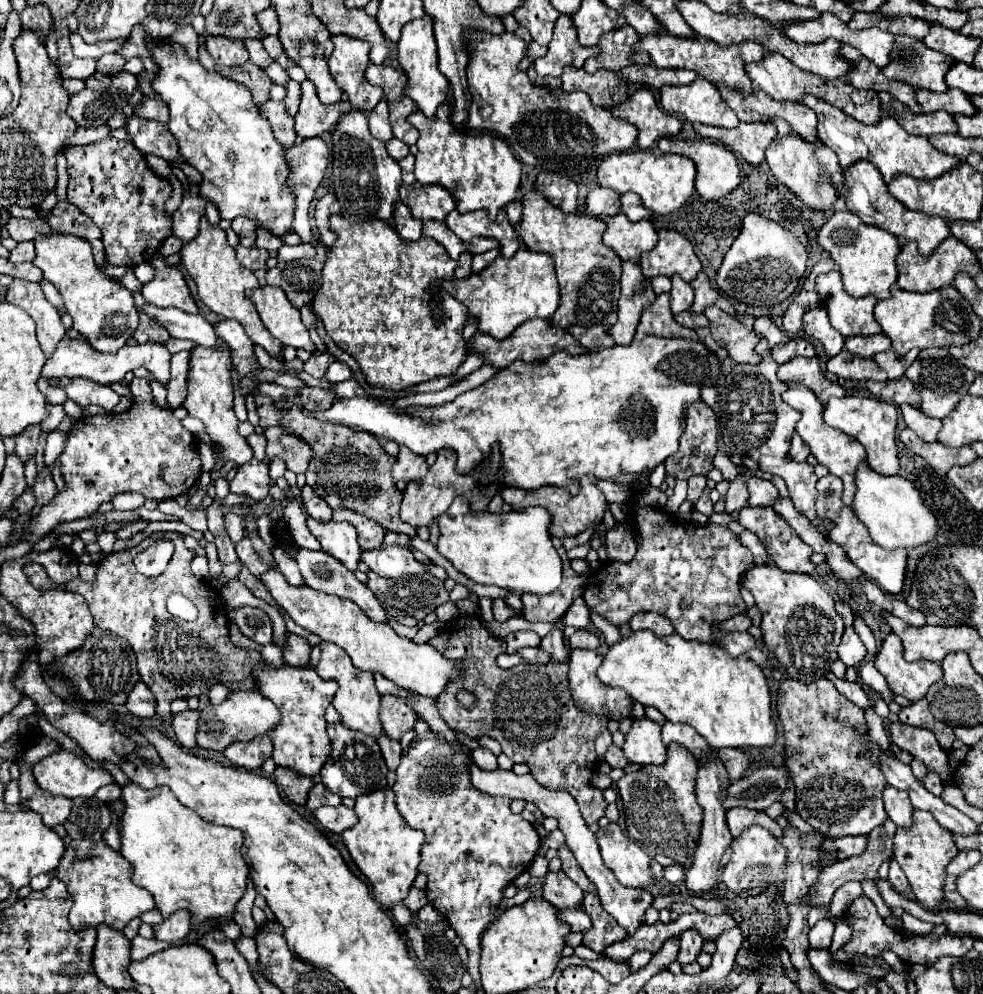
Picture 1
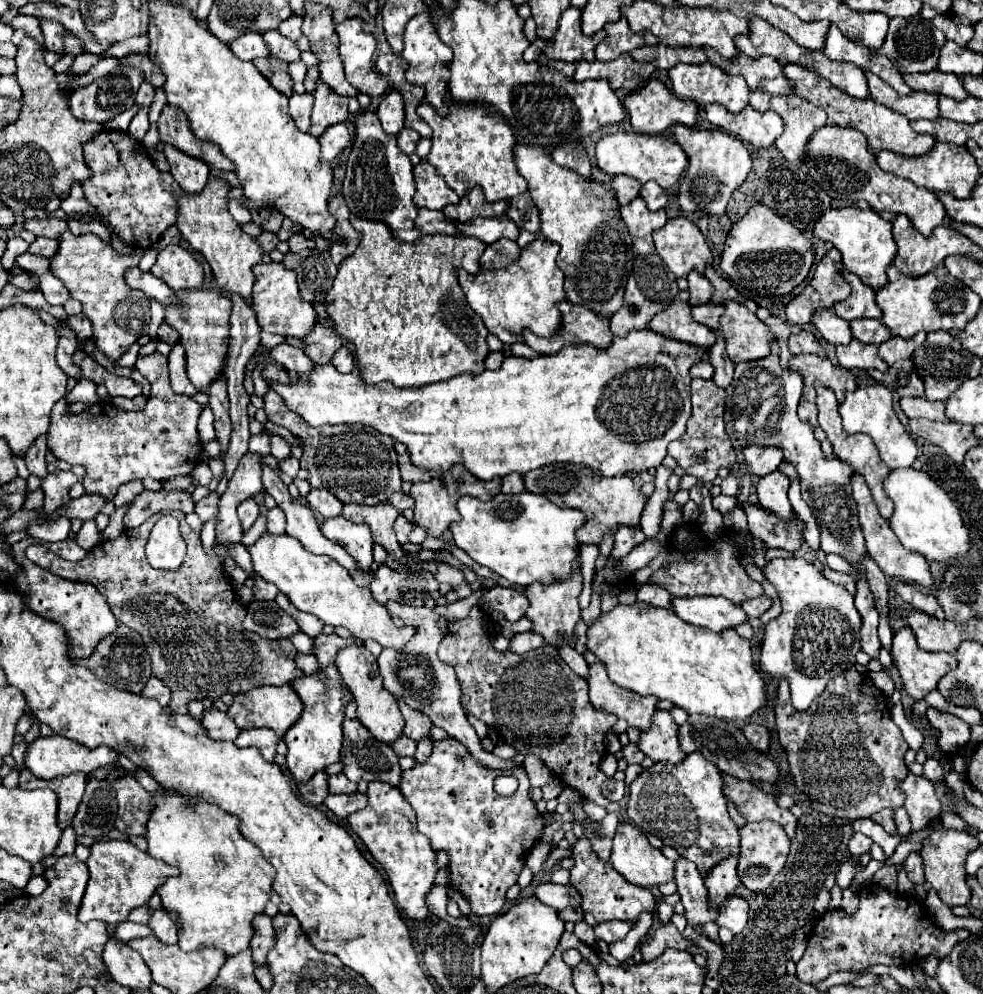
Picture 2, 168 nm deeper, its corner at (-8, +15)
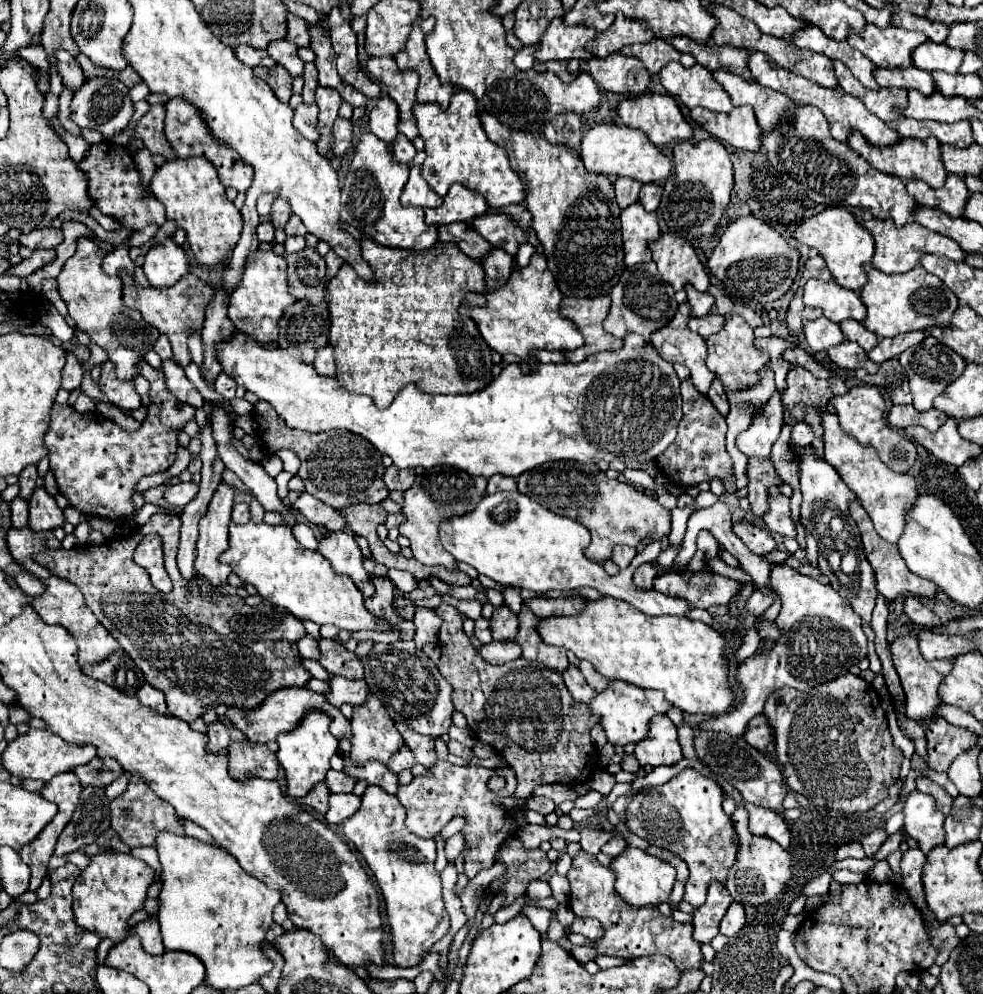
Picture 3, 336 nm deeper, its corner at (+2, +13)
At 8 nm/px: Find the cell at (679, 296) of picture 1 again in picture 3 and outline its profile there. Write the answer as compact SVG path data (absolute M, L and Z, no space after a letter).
M687 285L685 291L687 291L687 301L691 305L691 317L705 317L711 311L715 299L709 293L701 293L691 285Z

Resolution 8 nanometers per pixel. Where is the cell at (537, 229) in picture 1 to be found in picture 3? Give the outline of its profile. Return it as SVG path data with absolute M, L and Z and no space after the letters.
M489 113L481 115L483 127L489 135L489 139L501 147L507 149L511 169L521 177L527 197L525 197L525 207L531 211L533 221L531 227L537 233L537 239L541 241L541 247L545 251L549 269L559 285L559 291L565 297L577 297L577 299L589 299L597 295L609 295L611 287L619 281L619 275L625 269L623 263L623 241L621 241L621 221L619 221L619 205L615 203L615 193L613 185L605 175L595 175L589 173L583 167L583 161L579 155L569 149L569 147L557 147L545 141L543 135L539 133L517 133L507 129L505 125L499 123Z

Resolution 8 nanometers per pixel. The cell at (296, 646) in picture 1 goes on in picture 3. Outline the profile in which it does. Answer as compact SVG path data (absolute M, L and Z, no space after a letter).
M319 639L319 663L331 673L331 675L343 675L347 679L363 679L363 663L361 659L345 649L335 639Z

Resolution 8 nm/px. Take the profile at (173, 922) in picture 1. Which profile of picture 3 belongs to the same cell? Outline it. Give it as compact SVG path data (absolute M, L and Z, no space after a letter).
M149 917L145 921L141 921L139 925L129 929L129 935L139 937L143 949L151 955L161 955L165 951L163 941L161 941L161 933L159 933L159 923L155 917Z

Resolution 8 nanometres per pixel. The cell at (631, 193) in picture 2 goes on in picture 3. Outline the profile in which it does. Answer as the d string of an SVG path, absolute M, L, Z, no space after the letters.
M617 177L613 181L615 187L615 201L621 209L633 205L639 199L639 181L629 179L629 177Z

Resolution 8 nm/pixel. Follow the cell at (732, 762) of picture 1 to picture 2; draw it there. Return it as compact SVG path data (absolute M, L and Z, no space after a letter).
M747 723L747 725L743 727L743 733L747 735L749 743L751 743L755 749L759 749L759 751L763 751L763 753L769 749L769 731L767 731L767 727L757 725L757 723Z

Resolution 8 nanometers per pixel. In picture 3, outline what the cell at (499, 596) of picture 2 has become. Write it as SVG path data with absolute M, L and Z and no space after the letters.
M505 603L493 611L491 631L493 631L493 637L497 641L515 639L515 635L517 635L517 615Z

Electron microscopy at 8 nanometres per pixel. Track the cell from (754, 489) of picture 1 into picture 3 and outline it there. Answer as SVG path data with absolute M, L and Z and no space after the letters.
M771 487L771 491L767 493L767 503L769 503L769 511L761 517L767 529L779 535L795 537L797 533L795 533L795 525L789 513L789 497L781 495L779 487Z

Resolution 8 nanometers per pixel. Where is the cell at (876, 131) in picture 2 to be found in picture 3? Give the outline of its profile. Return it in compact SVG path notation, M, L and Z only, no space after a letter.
M759 51L749 55L749 69L759 85L771 87L773 91L789 95L797 105L813 105L813 107L821 109L831 125L831 135L841 143L849 143L849 137L853 135L853 131L859 131L867 139L867 143L871 143L873 147L881 147L881 149L893 147L899 141L899 135L895 131L891 131L891 127L887 127L887 123L883 123L877 115L871 115L871 111L867 111L863 107L863 103L859 103L859 99L855 99L853 95L847 95L845 91L819 87L817 83L811 83L811 79L805 79L801 75L795 75L795 73L775 65L765 53L759 53Z

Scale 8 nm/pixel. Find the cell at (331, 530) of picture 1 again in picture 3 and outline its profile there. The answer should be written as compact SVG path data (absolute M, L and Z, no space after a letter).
M327 531L319 541L317 551L331 561L335 573L349 575L365 599L374 595L375 588L369 581L367 571L363 569L361 549L351 531Z

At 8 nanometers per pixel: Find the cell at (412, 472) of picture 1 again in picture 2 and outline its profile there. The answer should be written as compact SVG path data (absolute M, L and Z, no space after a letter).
M409 453L399 455L399 469L401 469L401 479L409 481L409 483L417 483L417 481L429 481L431 475L425 469L417 469L411 461L409 461Z

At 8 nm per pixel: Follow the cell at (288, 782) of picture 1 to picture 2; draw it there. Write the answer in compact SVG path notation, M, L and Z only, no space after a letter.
M321 771L321 773L313 775L313 779L309 783L305 783L305 785L299 783L299 793L301 793L305 803L323 805L325 797L329 795L329 791L327 791L327 773Z

